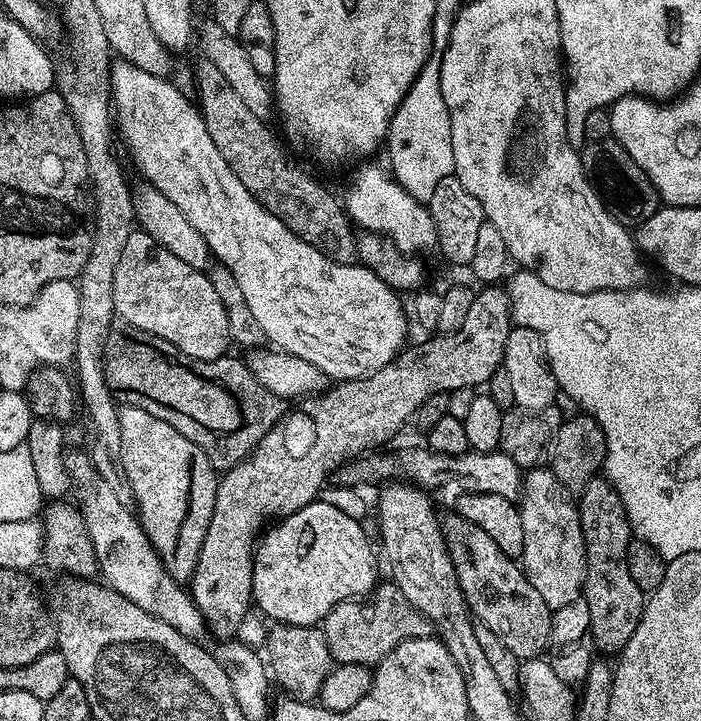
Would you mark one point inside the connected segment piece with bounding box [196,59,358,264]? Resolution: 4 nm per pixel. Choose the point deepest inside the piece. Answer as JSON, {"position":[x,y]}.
{"position":[278,184]}

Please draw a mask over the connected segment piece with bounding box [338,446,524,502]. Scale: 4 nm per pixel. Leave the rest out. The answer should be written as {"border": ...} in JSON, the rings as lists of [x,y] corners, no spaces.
{"border":[[[421,446],[421,448],[410,449],[408,453],[402,453],[397,462],[392,458],[376,455],[380,454],[368,454],[363,459],[356,458],[345,463],[338,472],[339,483],[344,486],[360,486],[363,480],[388,482],[395,477],[392,475],[396,472],[397,464],[401,468],[401,474],[404,475],[401,477],[411,480],[411,483],[425,490],[433,490],[432,488],[438,487],[439,484],[453,480],[458,486],[457,489],[465,492],[499,494],[500,497],[513,502],[519,501],[522,496],[524,472],[520,465],[514,462],[514,458],[499,450],[469,450],[461,456],[447,456],[441,452],[433,452],[427,446]]]}

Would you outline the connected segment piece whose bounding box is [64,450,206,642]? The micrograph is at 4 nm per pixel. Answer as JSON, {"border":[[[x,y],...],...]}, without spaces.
{"border":[[[65,451],[66,470],[72,475],[74,496],[79,501],[78,509],[84,519],[85,528],[89,532],[90,542],[96,551],[97,562],[102,569],[103,583],[122,594],[134,606],[146,610],[154,618],[174,626],[183,636],[197,642],[206,636],[204,616],[193,602],[191,595],[184,592],[181,585],[164,568],[160,556],[148,541],[144,528],[137,515],[116,497],[117,489],[107,484],[92,465],[87,451]]]}

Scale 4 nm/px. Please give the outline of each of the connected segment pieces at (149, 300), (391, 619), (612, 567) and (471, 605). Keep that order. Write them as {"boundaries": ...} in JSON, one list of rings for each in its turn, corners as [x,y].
{"boundaries":[[[[134,230],[130,234],[130,238],[126,238],[126,246],[122,250],[122,258],[118,258],[118,270],[114,270],[114,306],[116,307],[116,315],[122,321],[128,323],[129,329],[141,328],[150,334],[158,334],[158,338],[166,338],[166,342],[170,342],[173,348],[176,348],[189,361],[192,362],[216,362],[223,357],[230,348],[232,335],[228,329],[228,319],[226,318],[226,306],[222,306],[222,298],[218,298],[218,290],[214,290],[211,275],[205,274],[201,269],[194,266],[186,266],[186,262],[182,262],[182,258],[174,258],[174,254],[170,254],[170,250],[166,250],[157,240],[150,238],[148,233],[143,230]]],[[[394,582],[377,583],[367,596],[359,600],[347,600],[334,610],[330,610],[328,617],[322,621],[322,631],[326,638],[326,646],[330,650],[336,664],[379,664],[394,646],[406,642],[410,638],[422,638],[433,635],[434,629],[428,617],[422,615],[398,590]]],[[[607,478],[592,480],[578,496],[582,538],[586,546],[586,578],[582,598],[590,606],[592,643],[604,652],[619,654],[630,642],[630,634],[640,621],[646,603],[645,593],[630,578],[627,566],[627,546],[634,539],[632,527],[622,506],[622,498]]],[[[450,512],[441,521],[444,540],[455,567],[455,576],[458,578],[459,588],[466,598],[467,606],[473,617],[494,636],[499,642],[518,659],[539,659],[548,649],[550,630],[552,629],[552,609],[546,606],[542,596],[534,586],[530,585],[521,565],[513,558],[502,554],[498,546],[491,540],[486,530],[479,530],[468,520],[464,520],[455,512]]]]}

